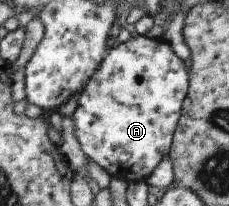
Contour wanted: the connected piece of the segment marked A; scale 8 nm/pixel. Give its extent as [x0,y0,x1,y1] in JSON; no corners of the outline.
[72,37,188,183]

